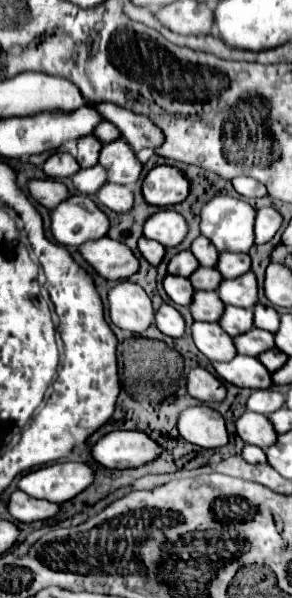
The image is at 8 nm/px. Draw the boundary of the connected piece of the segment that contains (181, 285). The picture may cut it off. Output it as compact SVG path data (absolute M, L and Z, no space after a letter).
M166 276L164 278L164 288L168 296L182 306L190 306L194 298L194 288L188 278L178 278L178 276Z

